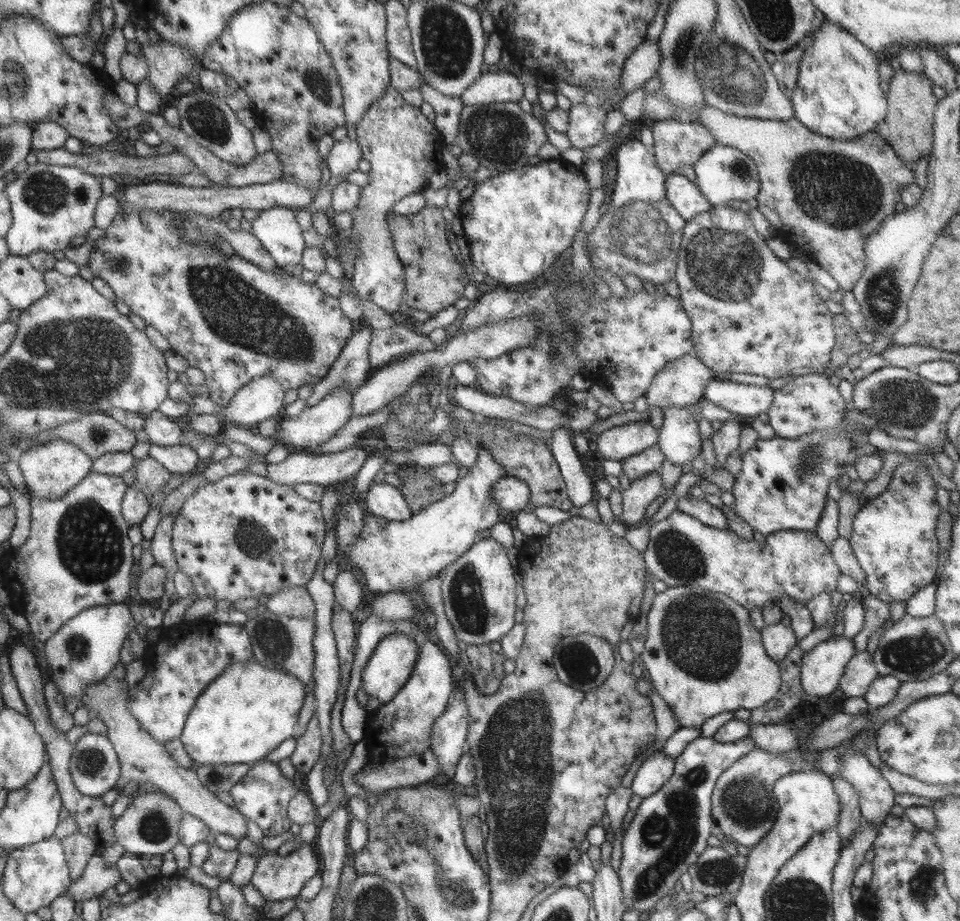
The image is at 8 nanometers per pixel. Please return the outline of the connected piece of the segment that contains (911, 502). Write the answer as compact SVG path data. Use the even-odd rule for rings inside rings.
M906 460L894 470L886 491L874 500L862 504L854 517L853 534L849 542L862 570L866 573L865 587L868 588L870 595L886 603L906 602L912 595L918 593L918 590L933 584L940 551L940 542L936 538L936 523L941 508L936 497L936 481L928 470L916 460ZM906 474L912 474L914 477L912 482L904 480Z

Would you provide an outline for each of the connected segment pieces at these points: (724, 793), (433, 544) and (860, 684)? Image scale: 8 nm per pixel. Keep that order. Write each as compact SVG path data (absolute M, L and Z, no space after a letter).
M755 747L750 753L738 759L730 765L720 776L713 793L711 794L711 815L714 822L722 829L724 834L736 839L736 842L743 847L751 847L754 840L762 834L767 826L775 823L777 817L778 805L774 802L773 786L775 782L793 772L793 764L789 761L788 755L782 753L770 753L766 750Z
M484 445L480 446L480 454L474 467L466 470L460 481L456 482L456 490L448 497L443 497L434 505L428 506L420 513L413 515L405 521L386 521L384 518L367 514L364 519L364 527L360 533L360 539L346 547L343 553L343 565L350 566L354 570L359 569L364 573L362 582L369 590L376 593L386 593L397 588L412 590L419 582L428 581L440 571L446 570L455 560L458 560L466 551L478 541L478 534L490 530L500 522L500 510L496 502L492 500L492 487L504 477L508 477L506 470L500 463L494 462L494 455Z
M857 652L846 665L845 673L839 682L839 688L846 696L864 696L870 685L880 676L873 661L873 655L868 652Z

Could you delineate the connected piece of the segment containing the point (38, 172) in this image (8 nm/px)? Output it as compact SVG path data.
M37 162L34 165L22 166L15 175L8 178L4 191L11 204L13 216L12 226L5 239L11 254L28 256L30 252L43 250L53 253L54 250L64 250L74 236L84 236L94 228L95 208L103 192L99 177L86 172L76 165L58 166Z

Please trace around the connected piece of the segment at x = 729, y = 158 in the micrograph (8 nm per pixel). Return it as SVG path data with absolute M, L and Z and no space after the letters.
M717 143L693 164L693 168L697 175L696 186L714 207L725 206L730 200L756 199L760 192L761 180L756 162L733 146Z

